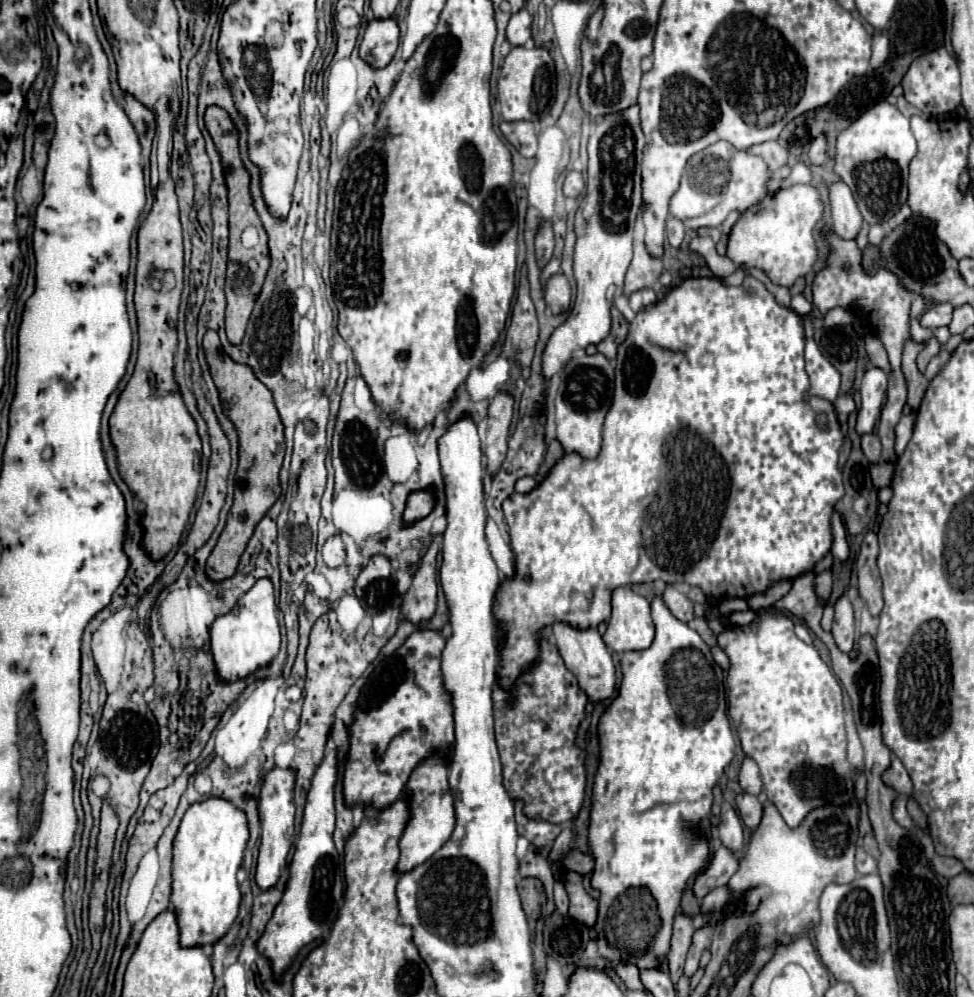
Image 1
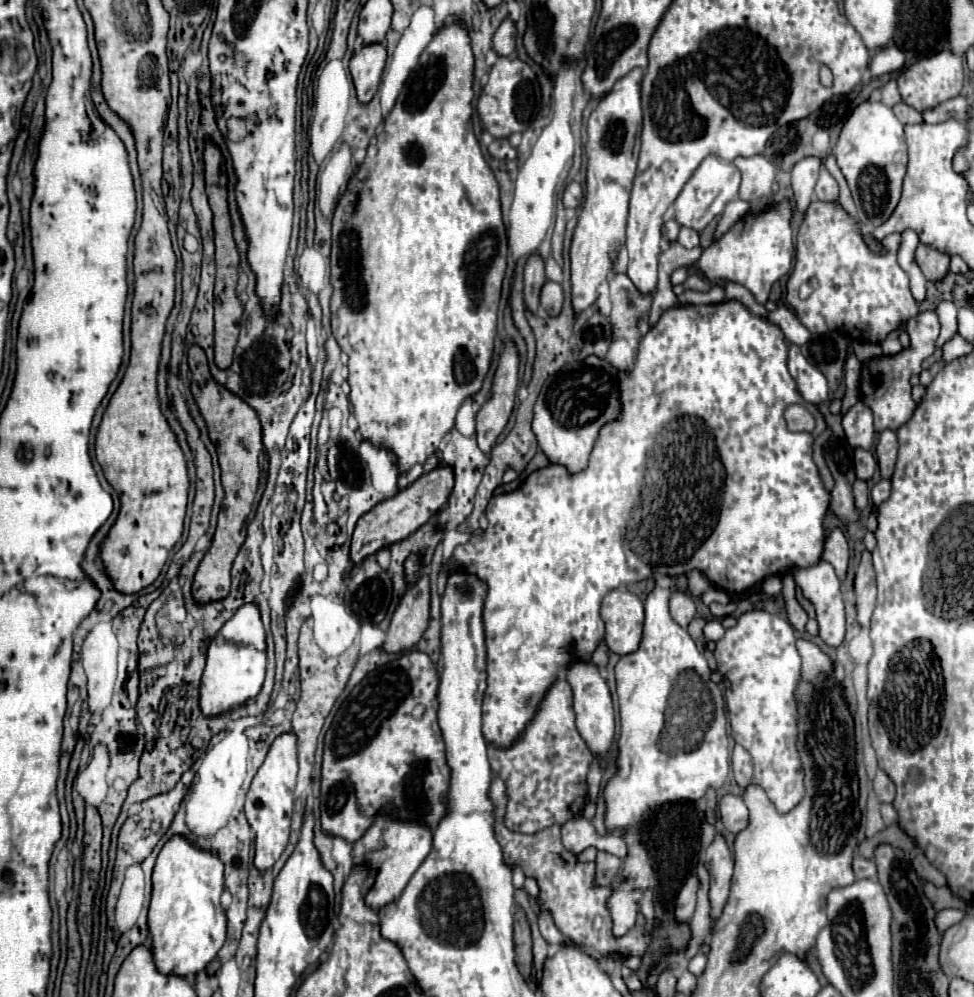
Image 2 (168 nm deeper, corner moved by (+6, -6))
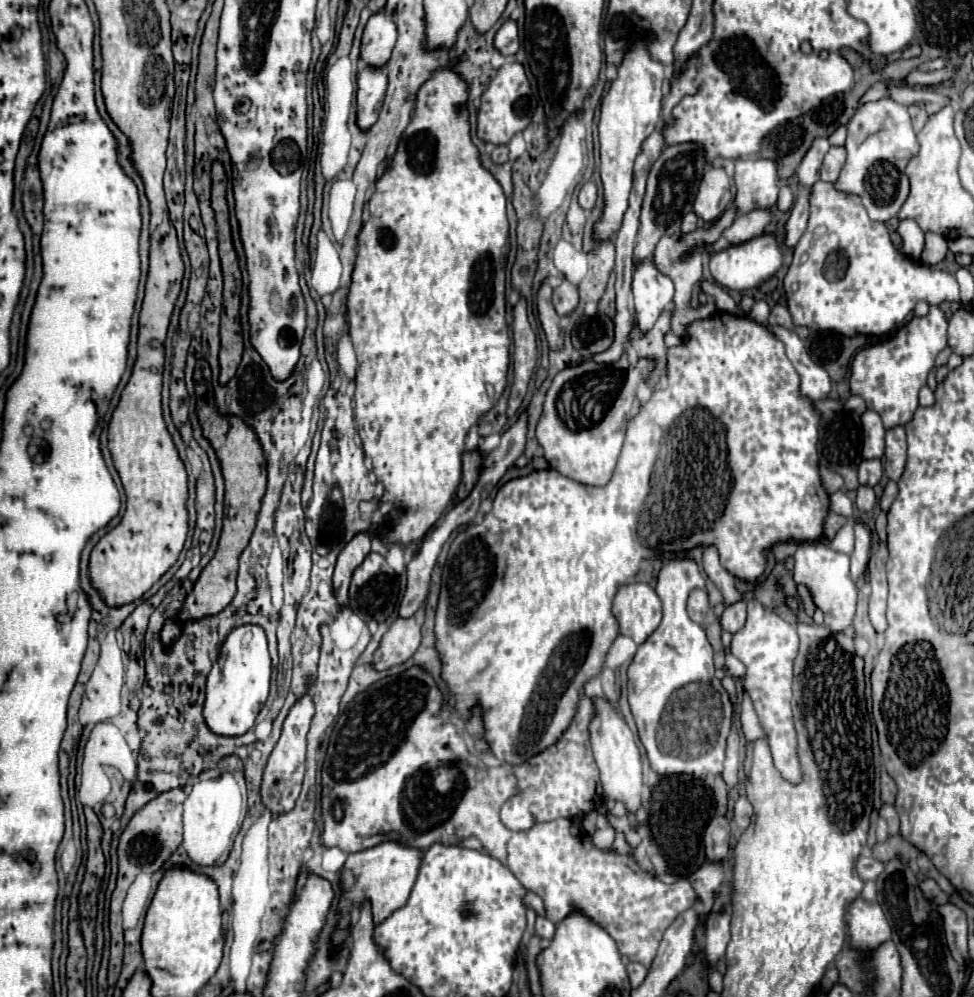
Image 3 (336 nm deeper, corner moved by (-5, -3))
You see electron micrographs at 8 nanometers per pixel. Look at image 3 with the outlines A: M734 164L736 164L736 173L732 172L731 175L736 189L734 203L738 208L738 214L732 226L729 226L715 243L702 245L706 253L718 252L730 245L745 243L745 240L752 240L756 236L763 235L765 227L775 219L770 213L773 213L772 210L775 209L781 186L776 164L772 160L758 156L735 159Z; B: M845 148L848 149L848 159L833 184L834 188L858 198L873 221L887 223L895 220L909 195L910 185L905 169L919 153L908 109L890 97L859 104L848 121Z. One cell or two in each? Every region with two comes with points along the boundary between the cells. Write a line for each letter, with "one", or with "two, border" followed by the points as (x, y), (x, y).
A: two, border (772, 209), (768, 207), (754, 207), (747, 212), (738, 213)
B: one

